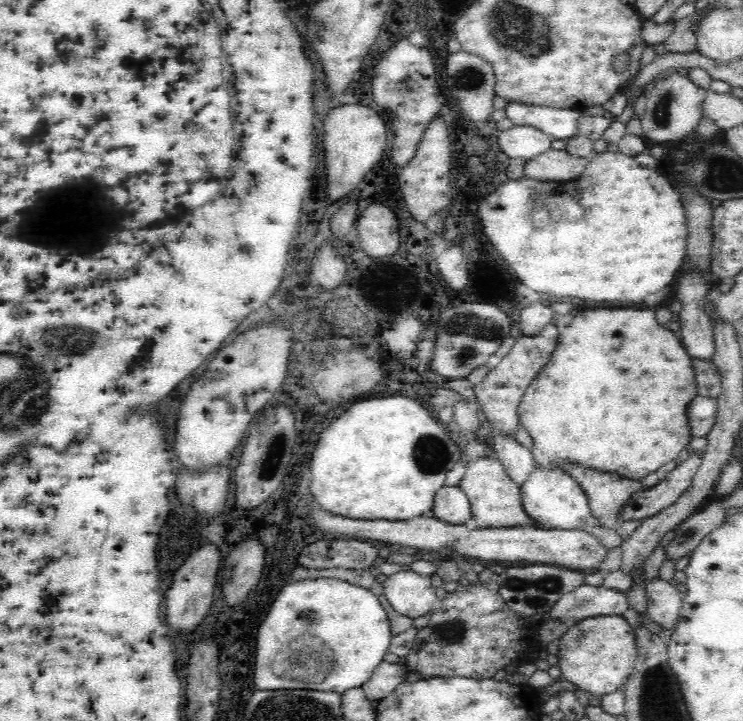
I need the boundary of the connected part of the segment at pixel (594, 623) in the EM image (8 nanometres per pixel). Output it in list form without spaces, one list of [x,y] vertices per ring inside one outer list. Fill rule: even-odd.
[[[623,615],[591,616],[570,626],[558,639],[558,662],[562,680],[569,680],[592,697],[621,690],[637,659],[635,629]]]

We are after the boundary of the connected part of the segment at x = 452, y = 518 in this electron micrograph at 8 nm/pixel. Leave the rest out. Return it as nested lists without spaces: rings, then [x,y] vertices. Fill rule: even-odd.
[[[446,486],[436,491],[433,502],[434,517],[450,524],[462,524],[471,518],[471,504],[458,486]]]

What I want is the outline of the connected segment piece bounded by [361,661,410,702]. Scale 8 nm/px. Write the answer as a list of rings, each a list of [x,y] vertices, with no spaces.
[[[382,661],[361,688],[368,700],[377,702],[406,681],[409,672],[409,668],[403,662],[394,664]]]

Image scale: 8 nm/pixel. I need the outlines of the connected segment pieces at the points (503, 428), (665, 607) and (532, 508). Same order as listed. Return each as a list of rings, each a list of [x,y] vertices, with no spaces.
[[[554,323],[545,326],[536,336],[522,335],[516,339],[510,351],[502,358],[501,362],[484,377],[484,380],[473,386],[475,400],[482,406],[481,416],[484,424],[493,426],[500,435],[514,435],[518,430],[520,400],[526,388],[535,379],[535,376],[545,367],[550,360],[559,333]]]
[[[657,576],[645,586],[645,593],[647,618],[659,624],[664,630],[674,630],[684,595],[676,589],[676,583]]]
[[[534,466],[532,474],[521,486],[521,503],[535,524],[545,529],[578,529],[578,526],[588,522],[592,514],[583,488],[560,468]]]

